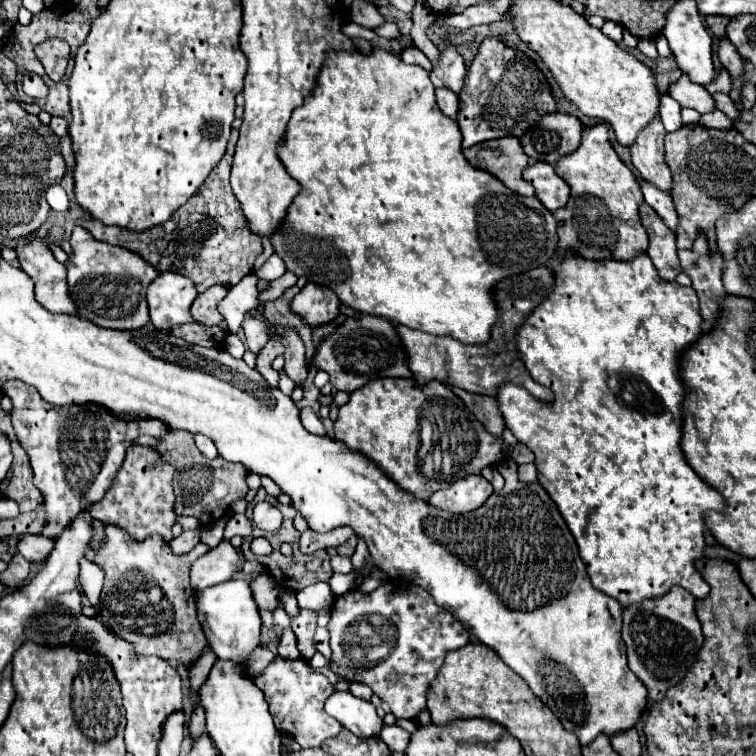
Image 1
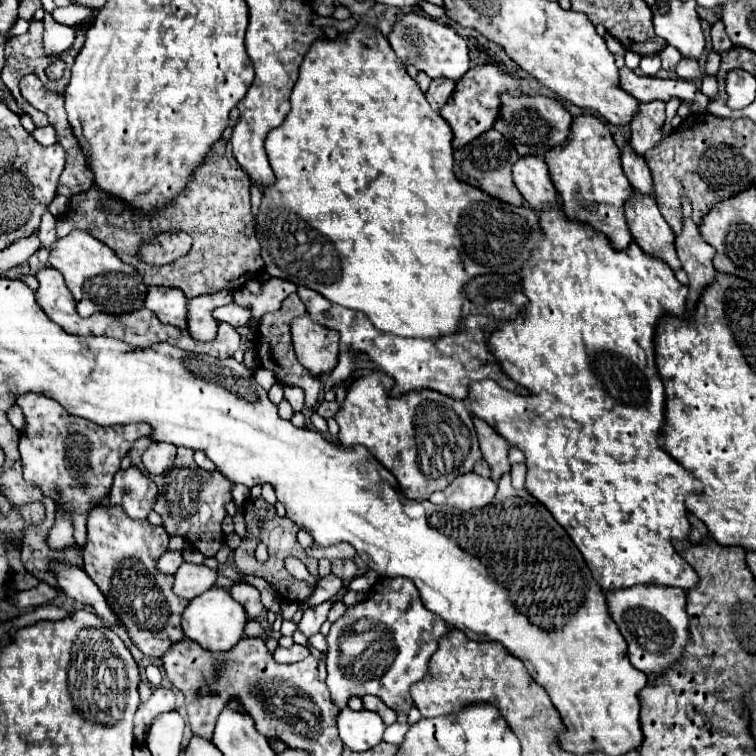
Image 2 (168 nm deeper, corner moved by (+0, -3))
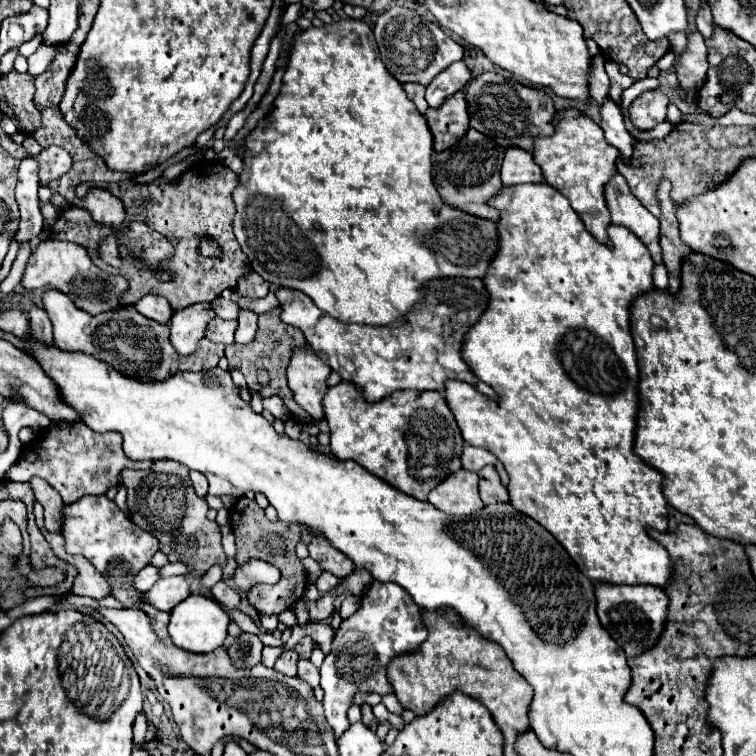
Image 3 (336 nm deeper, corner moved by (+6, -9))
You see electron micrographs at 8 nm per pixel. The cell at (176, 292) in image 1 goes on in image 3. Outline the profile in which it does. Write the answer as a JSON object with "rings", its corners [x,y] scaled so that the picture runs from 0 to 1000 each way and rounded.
{"rings":[[[204,389],[188,392],[188,394],[177,402],[177,407],[180,407],[185,415],[190,415],[193,421],[206,423],[206,426],[212,426],[212,429],[222,429],[225,421],[228,421],[228,407],[225,407],[222,397],[220,397],[220,394],[212,394],[212,392],[204,392]]]}

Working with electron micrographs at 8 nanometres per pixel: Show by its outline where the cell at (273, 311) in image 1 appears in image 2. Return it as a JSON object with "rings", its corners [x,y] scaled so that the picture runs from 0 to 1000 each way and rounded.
{"rings":[[[384,392],[376,397],[376,405],[357,418],[349,418],[344,423],[344,434],[341,434],[341,452],[339,452],[339,468],[344,474],[347,487],[354,487],[365,495],[365,503],[370,508],[386,508],[386,511],[397,511],[405,519],[405,537],[418,537],[421,532],[421,521],[423,521],[423,503],[415,500],[392,474],[389,468],[389,455],[386,455],[386,444],[384,444],[384,423],[402,415],[402,405],[397,402],[397,397],[392,392]]]}

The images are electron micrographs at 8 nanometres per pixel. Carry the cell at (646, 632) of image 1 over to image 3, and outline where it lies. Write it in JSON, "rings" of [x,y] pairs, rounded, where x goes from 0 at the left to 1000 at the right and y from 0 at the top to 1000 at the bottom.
{"rings":[[[788,770],[788,794],[791,794],[791,817],[802,836],[820,852],[820,857],[828,862],[831,870],[844,868],[862,857],[881,823],[881,804],[884,804],[884,788],[876,778],[857,775],[857,772],[799,772]]]}

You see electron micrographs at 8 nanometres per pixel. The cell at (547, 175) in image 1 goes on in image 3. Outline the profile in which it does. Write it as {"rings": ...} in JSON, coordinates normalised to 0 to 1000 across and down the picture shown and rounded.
{"rings":[[[669,196],[667,198],[667,214],[664,214],[661,228],[664,228],[667,246],[717,238],[717,225],[706,214],[704,201],[690,198],[690,196]]]}

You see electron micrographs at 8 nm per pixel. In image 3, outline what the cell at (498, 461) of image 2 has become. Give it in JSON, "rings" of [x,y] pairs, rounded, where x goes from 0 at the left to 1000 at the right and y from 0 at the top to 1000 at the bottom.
{"rings":[[[640,616],[632,624],[632,630],[635,630],[635,659],[640,667],[672,664],[672,648],[661,640],[661,632],[653,616]]]}

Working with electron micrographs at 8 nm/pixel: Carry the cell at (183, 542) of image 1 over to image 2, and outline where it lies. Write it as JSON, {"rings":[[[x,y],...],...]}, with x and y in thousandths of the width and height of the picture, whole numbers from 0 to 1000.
{"rings":[[[222,728],[220,733],[214,733],[214,738],[209,741],[209,754],[212,757],[217,757],[217,759],[230,759],[235,751],[238,751],[238,746],[243,743],[243,735],[241,735],[241,730],[228,730],[228,728]]]}

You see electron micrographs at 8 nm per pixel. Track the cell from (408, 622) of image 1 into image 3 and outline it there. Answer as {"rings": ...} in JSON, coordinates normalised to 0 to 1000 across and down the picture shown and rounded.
{"rings":[[[492,770],[489,780],[476,796],[476,804],[458,820],[452,820],[450,833],[439,849],[439,865],[431,868],[426,889],[429,910],[429,947],[437,958],[444,979],[463,963],[458,939],[466,931],[471,915],[497,915],[503,921],[519,915],[511,897],[511,884],[516,873],[532,862],[550,860],[566,844],[566,833],[558,825],[556,804],[550,804],[545,788],[524,772]]]}

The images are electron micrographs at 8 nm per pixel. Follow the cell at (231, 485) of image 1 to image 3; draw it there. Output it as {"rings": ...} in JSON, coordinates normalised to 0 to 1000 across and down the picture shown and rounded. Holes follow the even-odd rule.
{"rings":[[[206,608],[198,627],[183,630],[183,656],[177,656],[177,622],[161,624],[161,640],[169,648],[167,667],[175,690],[183,698],[193,698],[212,714],[212,730],[220,733],[222,743],[243,743],[254,762],[265,765],[278,749],[299,749],[299,733],[294,728],[291,698],[286,690],[272,685],[275,667],[270,659],[257,653],[249,632],[249,619],[228,608]],[[185,648],[190,651],[185,656]]]}

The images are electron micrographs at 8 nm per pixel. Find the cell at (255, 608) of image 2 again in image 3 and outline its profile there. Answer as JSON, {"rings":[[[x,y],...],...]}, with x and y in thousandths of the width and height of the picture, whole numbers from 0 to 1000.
{"rings":[[[288,770],[288,772],[283,772],[283,778],[280,778],[280,783],[283,783],[283,791],[291,796],[291,799],[299,799],[299,802],[315,802],[317,799],[317,788],[315,788],[315,783],[310,780],[310,778],[304,778],[299,770]]]}

